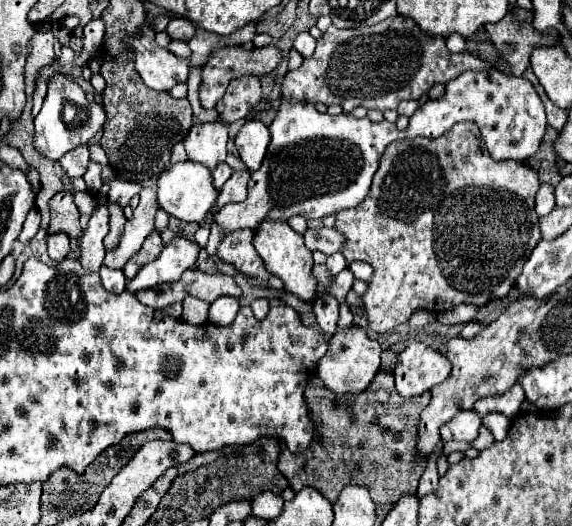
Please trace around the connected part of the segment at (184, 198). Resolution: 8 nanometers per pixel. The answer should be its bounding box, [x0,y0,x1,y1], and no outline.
[157,161,219,223]

